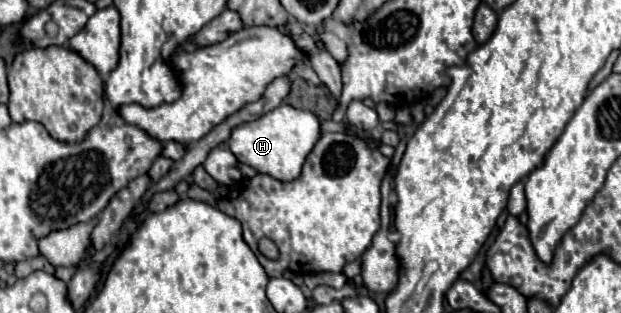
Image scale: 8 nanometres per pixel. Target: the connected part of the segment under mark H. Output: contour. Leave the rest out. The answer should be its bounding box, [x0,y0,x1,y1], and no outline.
[226,104,320,182]

